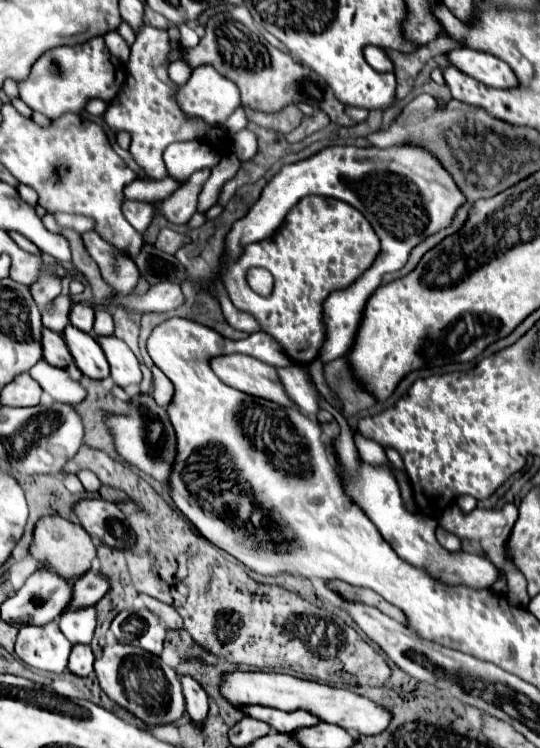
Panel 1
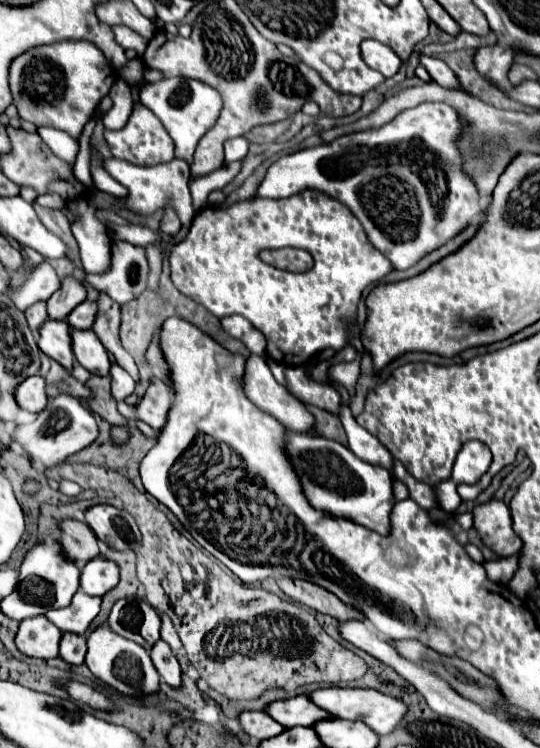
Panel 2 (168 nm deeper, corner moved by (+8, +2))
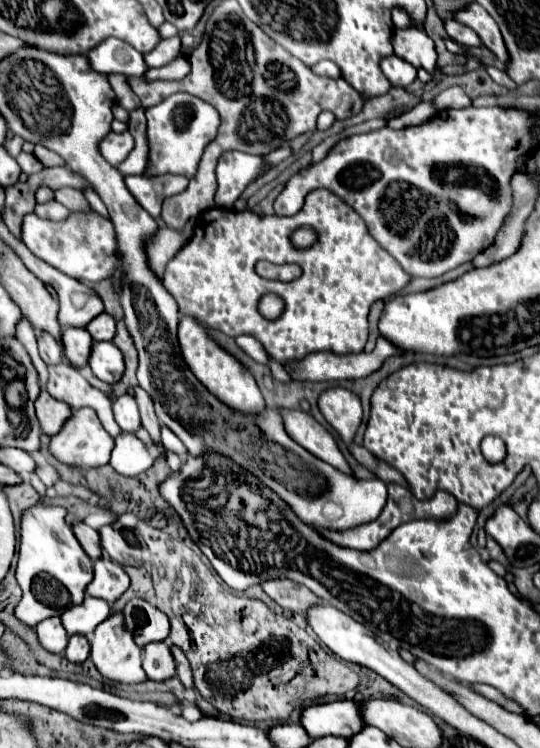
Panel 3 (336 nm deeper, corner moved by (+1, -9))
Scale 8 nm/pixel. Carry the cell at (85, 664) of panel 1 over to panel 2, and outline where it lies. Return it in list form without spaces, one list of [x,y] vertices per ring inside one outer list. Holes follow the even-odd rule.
[[[66,632],[60,640],[60,658],[68,664],[82,664],[86,654],[86,638],[82,634]]]

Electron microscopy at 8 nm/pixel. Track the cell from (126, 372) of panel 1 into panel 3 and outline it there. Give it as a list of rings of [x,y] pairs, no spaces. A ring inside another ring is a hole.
[[[125,393],[117,401],[113,401],[113,413],[115,413],[115,421],[125,433],[133,433],[141,425],[137,403],[131,393]]]

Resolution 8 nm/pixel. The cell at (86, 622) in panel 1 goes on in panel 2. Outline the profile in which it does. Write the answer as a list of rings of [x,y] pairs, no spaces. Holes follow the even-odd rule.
[[[78,590],[66,608],[48,610],[46,618],[52,624],[56,624],[62,632],[82,634],[100,612],[100,604],[102,604],[100,596],[88,596]]]

